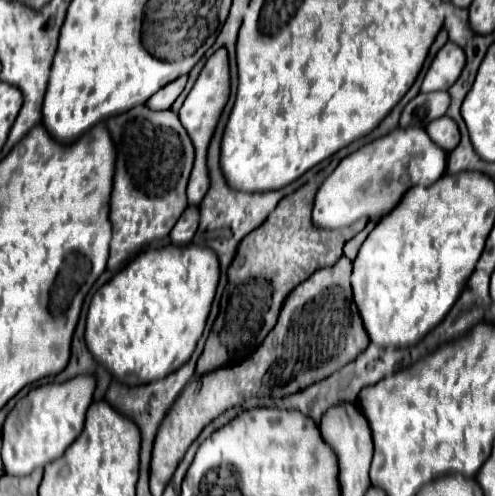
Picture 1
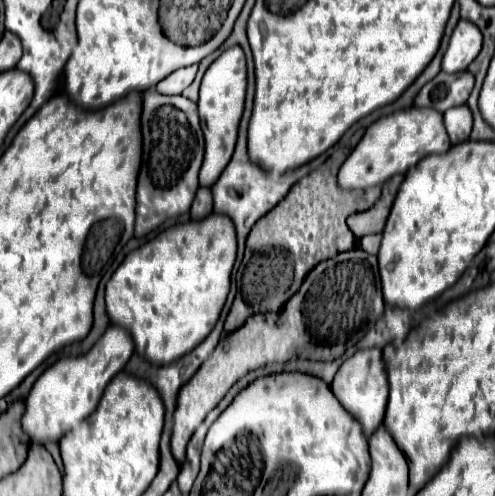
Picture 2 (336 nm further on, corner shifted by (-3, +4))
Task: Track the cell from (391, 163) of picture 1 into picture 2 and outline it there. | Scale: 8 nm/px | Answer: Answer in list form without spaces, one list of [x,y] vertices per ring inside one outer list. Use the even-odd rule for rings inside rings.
[[[406,108],[394,112],[392,116],[380,118],[374,122],[352,154],[340,168],[338,184],[342,188],[368,188],[386,182],[390,176],[398,172],[408,172],[428,154],[442,154],[450,148],[448,132],[444,128],[444,118],[440,112],[432,112],[432,108]]]

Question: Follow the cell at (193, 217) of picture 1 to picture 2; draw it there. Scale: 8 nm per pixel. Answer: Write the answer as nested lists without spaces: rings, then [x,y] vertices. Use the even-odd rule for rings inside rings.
[[[198,188],[196,198],[192,202],[190,216],[192,220],[202,220],[204,216],[208,216],[208,212],[212,212],[212,192],[210,188]]]

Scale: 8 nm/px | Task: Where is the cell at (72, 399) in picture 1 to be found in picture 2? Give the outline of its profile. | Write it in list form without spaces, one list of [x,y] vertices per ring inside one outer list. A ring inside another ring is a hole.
[[[110,324],[102,338],[86,352],[76,358],[62,358],[50,366],[32,386],[26,398],[26,412],[22,416],[22,428],[32,442],[44,444],[46,440],[60,440],[72,426],[88,418],[100,402],[100,396],[108,382],[126,366],[132,356],[132,336],[124,328]]]

